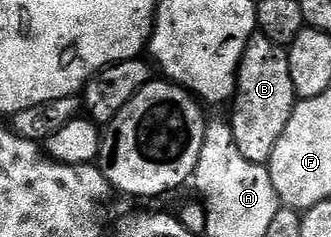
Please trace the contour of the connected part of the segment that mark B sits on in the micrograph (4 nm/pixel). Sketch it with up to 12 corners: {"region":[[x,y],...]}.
{"region":[[255,32],[228,115],[236,148],[269,163],[295,105],[289,53]]}

